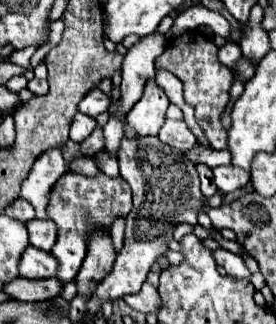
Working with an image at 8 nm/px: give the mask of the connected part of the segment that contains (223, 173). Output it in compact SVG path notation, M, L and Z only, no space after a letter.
M228 165L228 167L214 167L214 183L218 185L218 191L222 193L230 193L236 189L242 189L250 177L248 173L244 173L244 169Z

